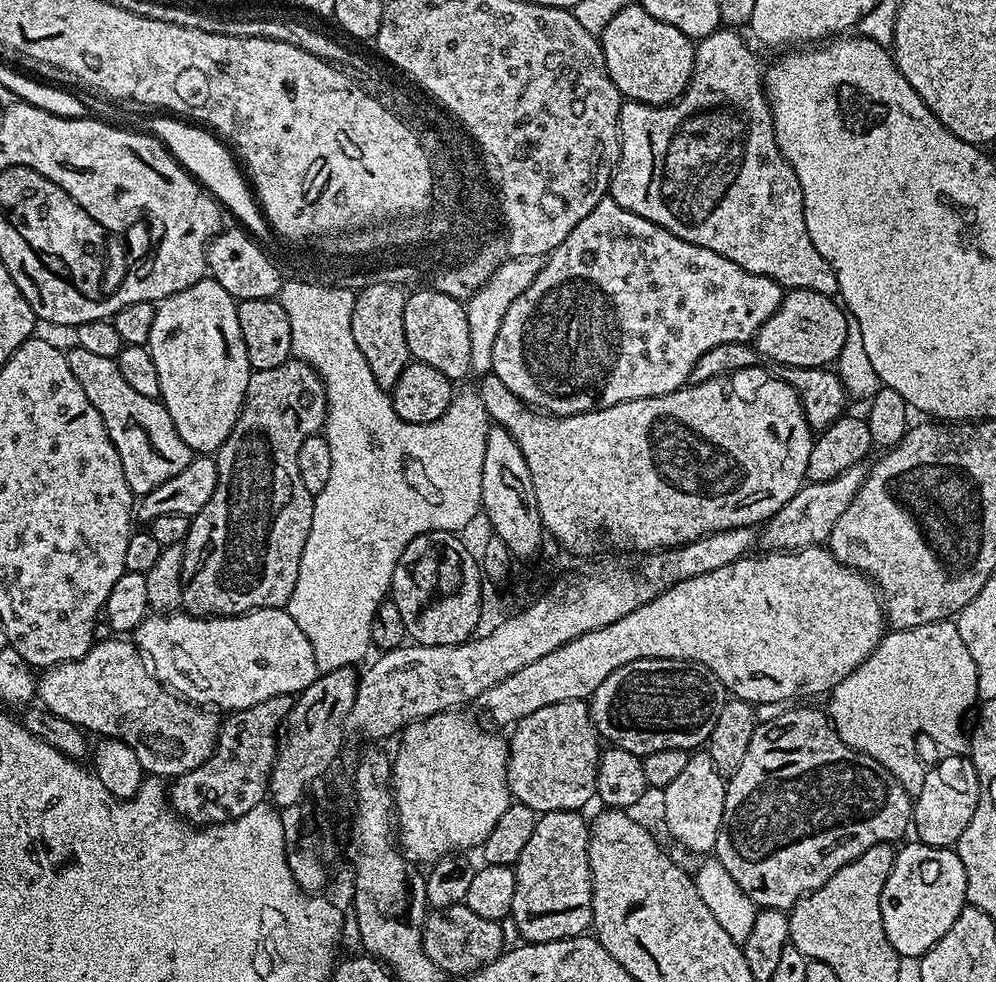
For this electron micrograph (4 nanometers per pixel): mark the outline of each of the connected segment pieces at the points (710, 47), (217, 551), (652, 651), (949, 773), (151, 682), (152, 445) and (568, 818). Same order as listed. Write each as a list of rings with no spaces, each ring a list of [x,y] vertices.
[[[724,26],[711,32],[709,36],[703,37],[696,44],[692,77],[688,83],[688,89],[680,95],[679,100],[661,105],[621,103],[620,157],[616,163],[616,171],[612,174],[610,199],[618,202],[618,206],[662,226],[670,234],[674,234],[694,246],[702,246],[706,250],[714,250],[714,254],[722,254],[726,258],[730,258],[730,262],[742,266],[742,270],[746,270],[750,274],[770,277],[774,282],[780,284],[781,289],[814,290],[818,294],[835,297],[838,293],[838,282],[834,278],[834,270],[830,270],[826,258],[822,258],[822,254],[818,254],[818,250],[814,250],[814,242],[810,242],[810,234],[806,230],[802,186],[798,186],[798,178],[792,167],[786,162],[786,158],[782,158],[782,154],[778,150],[778,142],[774,138],[772,112],[768,109],[768,97],[764,95],[762,64],[760,68],[759,58],[744,45],[744,40],[739,34],[741,34],[739,31]]]
[[[290,358],[282,366],[274,366],[274,370],[255,370],[252,377],[248,380],[246,386],[246,398],[244,399],[244,405],[240,411],[240,417],[234,422],[234,430],[230,430],[230,434],[226,438],[226,442],[222,442],[222,446],[217,448],[214,453],[214,459],[218,466],[218,486],[214,486],[214,494],[210,494],[210,502],[206,502],[206,506],[202,506],[202,510],[198,510],[196,516],[191,517],[191,524],[189,526],[189,532],[187,539],[184,540],[184,557],[182,558],[182,592],[180,594],[180,608],[183,611],[193,616],[240,616],[243,612],[253,612],[256,608],[284,608],[288,603],[290,594],[294,592],[294,582],[298,582],[298,566],[302,562],[302,550],[306,546],[306,538],[310,534],[310,522],[312,521],[312,506],[314,503],[314,497],[308,493],[306,486],[302,486],[302,478],[298,474],[298,446],[302,446],[302,442],[308,436],[315,436],[323,429],[324,415],[328,412],[328,399],[324,393],[324,383],[320,381],[318,373],[312,369],[309,364],[302,362],[301,360]]]
[[[813,546],[794,552],[769,551],[764,555],[768,556],[754,557],[755,555],[753,555],[751,558],[741,558],[726,566],[718,566],[718,570],[710,570],[710,574],[702,574],[698,578],[686,578],[682,582],[670,586],[662,594],[658,594],[658,598],[654,598],[650,602],[638,606],[638,610],[630,610],[630,614],[618,618],[618,622],[610,622],[610,626],[602,626],[598,630],[582,634],[578,638],[566,642],[558,650],[550,650],[550,654],[538,658],[538,662],[530,662],[530,666],[522,666],[522,670],[514,670],[514,674],[502,678],[502,682],[490,686],[479,696],[479,706],[481,705],[488,711],[488,716],[494,723],[515,726],[522,718],[534,714],[534,710],[542,710],[542,706],[554,706],[554,702],[562,702],[563,700],[587,701],[594,694],[594,690],[598,690],[598,686],[602,686],[602,682],[606,682],[606,678],[610,678],[610,674],[614,674],[614,670],[639,660],[692,660],[695,664],[700,664],[703,668],[708,669],[723,687],[725,684],[732,691],[729,693],[735,699],[746,700],[752,706],[760,703],[782,702],[783,700],[792,702],[795,701],[795,696],[816,696],[819,692],[831,693],[832,689],[838,686],[838,682],[847,678],[880,645],[880,640],[886,635],[886,617],[882,597],[876,585],[868,579],[865,573],[858,572],[855,568],[848,568],[838,558],[834,558],[827,547]]]
[[[948,754],[936,765],[929,767],[924,774],[922,790],[914,798],[912,806],[912,824],[915,839],[921,844],[929,844],[935,848],[947,848],[955,845],[956,840],[970,826],[970,818],[974,818],[974,806],[978,806],[978,794],[980,793],[980,783],[978,782],[978,770],[974,770],[971,759],[964,754]]]
[[[112,639],[116,640],[93,643],[80,660],[55,664],[39,673],[36,694],[44,711],[66,718],[85,733],[126,742],[149,777],[175,778],[202,766],[216,748],[221,721],[169,691],[146,667],[145,657],[131,639]]]
[[[69,348],[66,355],[70,370],[74,378],[78,378],[78,386],[86,390],[86,398],[90,398],[94,410],[102,414],[110,442],[114,442],[114,450],[118,450],[118,458],[122,458],[122,474],[126,474],[126,486],[130,486],[133,497],[150,494],[150,490],[158,490],[162,482],[170,482],[174,474],[182,474],[182,470],[190,466],[194,453],[182,442],[178,430],[174,430],[174,422],[163,403],[137,394],[126,378],[122,378],[122,370],[118,370],[115,360],[101,358],[91,350]]]
[[[579,811],[543,813],[534,826],[534,834],[530,834],[530,842],[526,842],[522,854],[515,862],[516,881],[514,882],[514,900],[510,921],[516,927],[519,939],[529,944],[565,940],[571,936],[585,935],[592,928],[592,875],[588,861],[587,819],[580,817]]]

